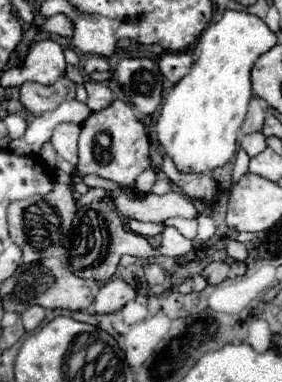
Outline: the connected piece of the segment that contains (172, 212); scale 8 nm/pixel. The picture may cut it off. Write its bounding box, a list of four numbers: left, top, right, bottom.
[109,190,197,222]

